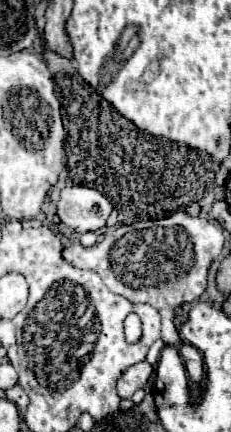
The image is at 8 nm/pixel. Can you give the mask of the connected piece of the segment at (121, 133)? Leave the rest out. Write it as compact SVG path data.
M45 52L55 78L67 128L67 170L71 184L99 190L131 220L159 220L199 202L209 190L207 152L181 148L177 142L147 138L133 122L123 118L77 72L75 60Z

